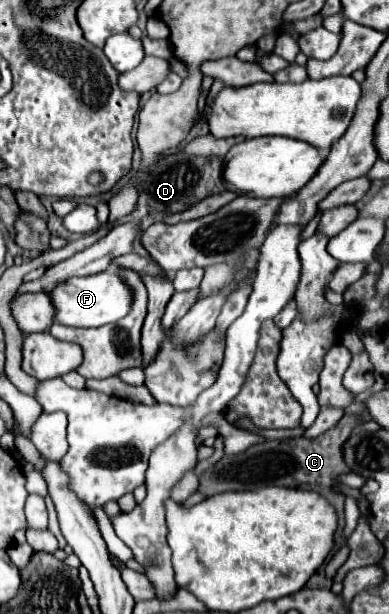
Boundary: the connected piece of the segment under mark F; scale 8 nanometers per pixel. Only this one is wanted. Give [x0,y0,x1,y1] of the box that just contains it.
[49,271,133,327]

